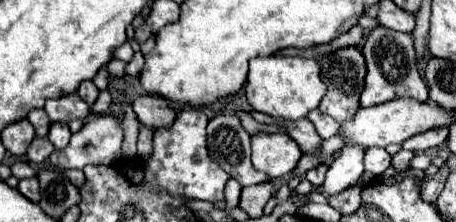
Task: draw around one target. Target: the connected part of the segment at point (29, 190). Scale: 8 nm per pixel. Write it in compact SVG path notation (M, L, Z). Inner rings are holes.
M31 177L31 179L23 179L23 181L19 181L17 191L21 191L21 193L23 193L29 201L33 201L33 203L39 203L39 199L41 199L37 177Z

